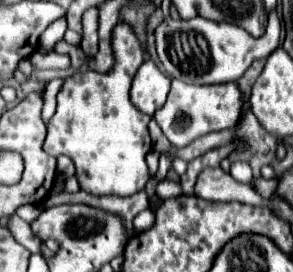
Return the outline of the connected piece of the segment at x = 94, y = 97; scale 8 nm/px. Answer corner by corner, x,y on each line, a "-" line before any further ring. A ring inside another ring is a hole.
118,22
112,30
114,66
110,72
76,72
68,76
58,92
58,108
48,124
46,152
62,152
76,164
80,188
94,196
130,196
142,190
150,178
146,154
152,150
148,134
148,114
132,106
128,90
136,70
146,60
142,42
134,28

